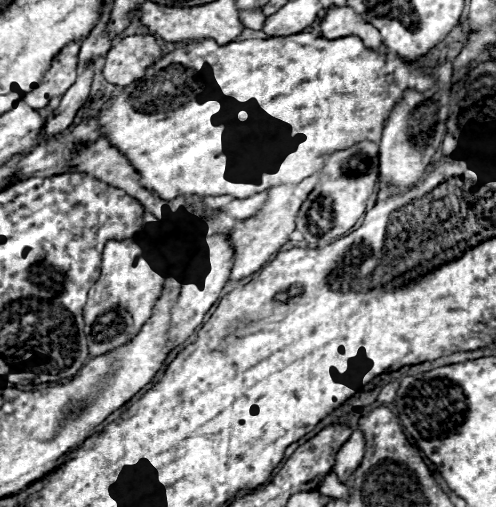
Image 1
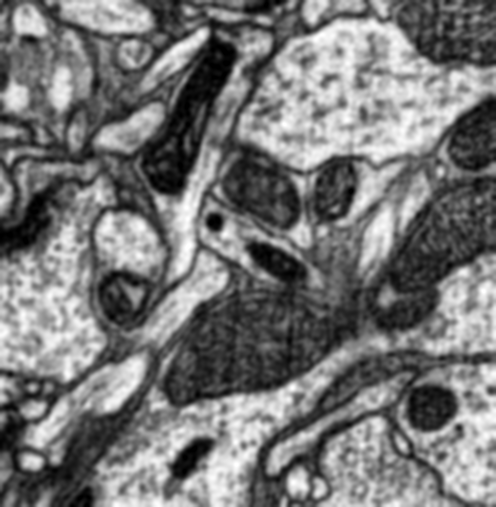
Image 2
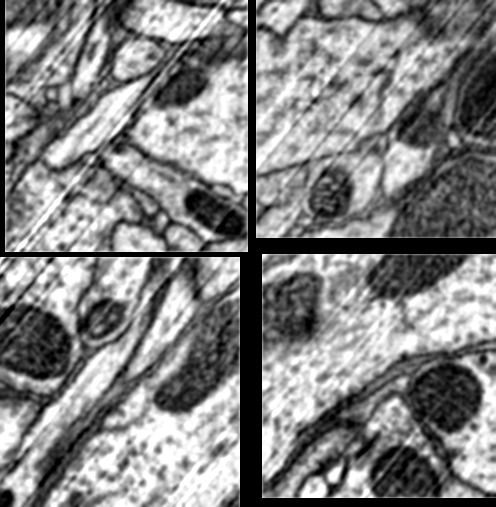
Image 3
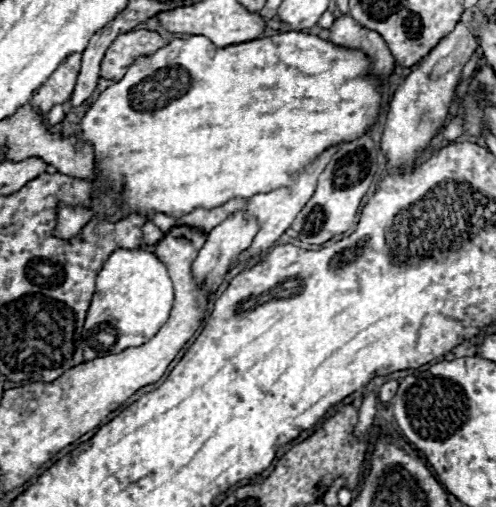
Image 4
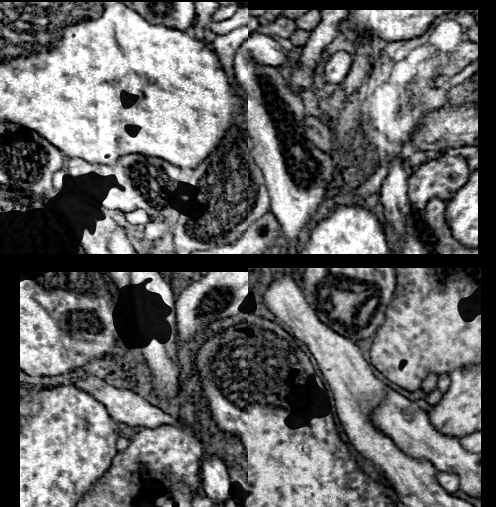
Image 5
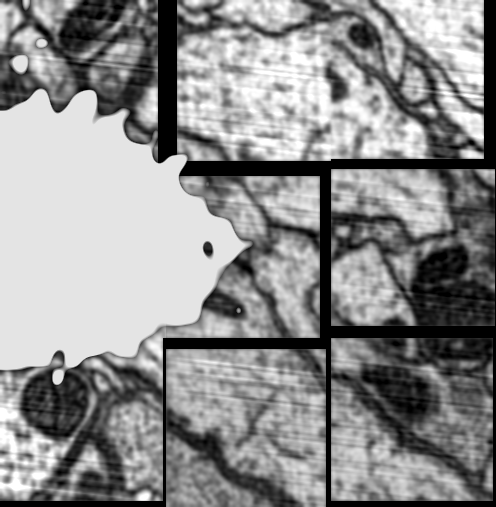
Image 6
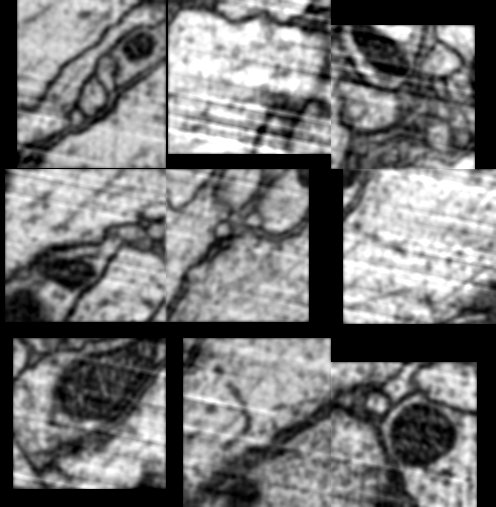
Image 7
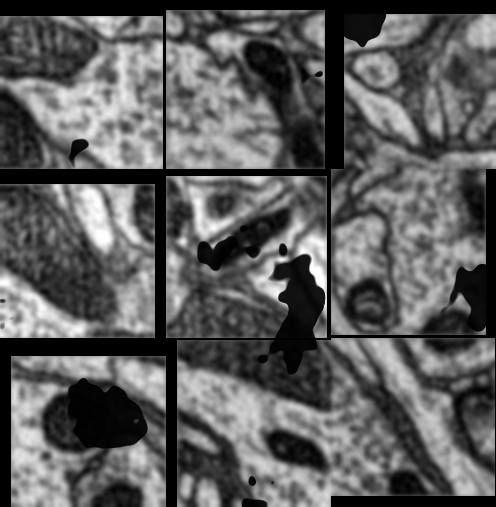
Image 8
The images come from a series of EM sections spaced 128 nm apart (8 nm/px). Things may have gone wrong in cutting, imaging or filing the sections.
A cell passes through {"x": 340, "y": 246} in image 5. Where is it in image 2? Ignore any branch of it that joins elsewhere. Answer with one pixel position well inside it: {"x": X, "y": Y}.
{"x": 125, "y": 243}

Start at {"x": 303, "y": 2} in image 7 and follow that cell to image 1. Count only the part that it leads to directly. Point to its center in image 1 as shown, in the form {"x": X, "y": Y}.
{"x": 219, "y": 20}

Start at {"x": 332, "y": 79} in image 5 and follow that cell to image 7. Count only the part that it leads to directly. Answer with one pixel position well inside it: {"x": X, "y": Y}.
{"x": 141, "y": 50}

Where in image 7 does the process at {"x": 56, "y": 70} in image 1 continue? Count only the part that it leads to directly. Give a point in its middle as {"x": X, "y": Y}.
{"x": 93, "y": 100}

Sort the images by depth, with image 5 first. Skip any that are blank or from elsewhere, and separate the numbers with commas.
5, 2, 8, 3, 1, 4, 6, 7

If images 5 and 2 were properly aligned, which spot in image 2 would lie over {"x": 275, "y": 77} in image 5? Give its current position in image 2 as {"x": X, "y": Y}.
{"x": 201, "y": 67}

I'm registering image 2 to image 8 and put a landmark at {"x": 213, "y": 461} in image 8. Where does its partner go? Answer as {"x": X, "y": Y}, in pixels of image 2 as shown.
{"x": 293, "y": 460}

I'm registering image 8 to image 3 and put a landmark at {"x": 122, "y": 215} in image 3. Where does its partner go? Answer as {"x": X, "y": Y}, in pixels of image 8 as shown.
{"x": 367, "y": 213}

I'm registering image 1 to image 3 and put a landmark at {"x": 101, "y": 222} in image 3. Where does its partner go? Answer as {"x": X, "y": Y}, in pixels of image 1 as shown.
{"x": 96, "y": 224}

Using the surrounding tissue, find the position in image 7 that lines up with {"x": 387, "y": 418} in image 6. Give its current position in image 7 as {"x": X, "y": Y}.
{"x": 117, "y": 405}

